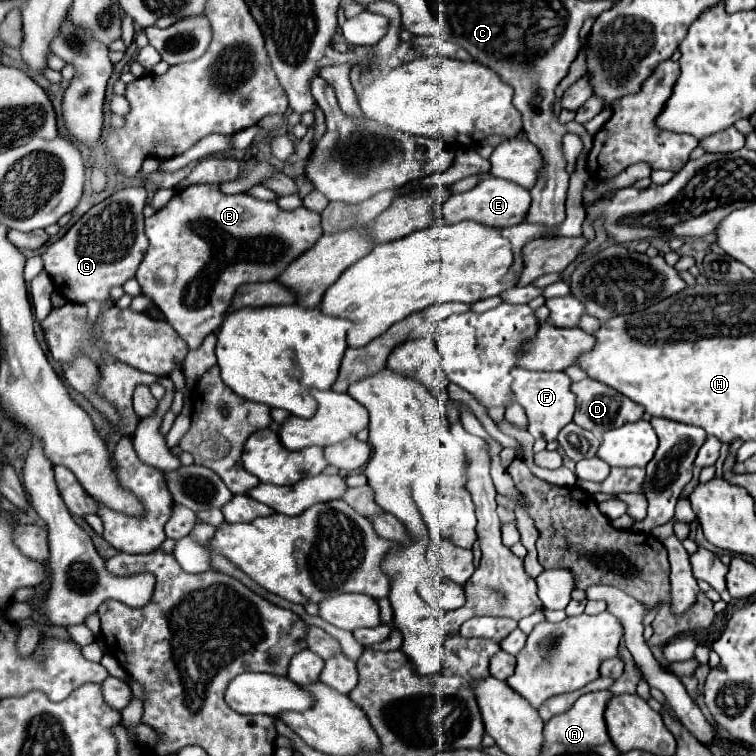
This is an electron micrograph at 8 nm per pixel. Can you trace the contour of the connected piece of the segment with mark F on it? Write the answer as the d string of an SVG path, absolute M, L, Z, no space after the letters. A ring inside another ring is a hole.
M513 368L513 392L517 402L525 408L529 418L529 432L533 438L543 438L545 442L557 440L559 430L573 420L575 396L571 392L571 378L565 372L531 372L525 368Z

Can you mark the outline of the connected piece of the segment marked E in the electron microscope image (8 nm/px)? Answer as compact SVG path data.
M487 176L475 188L471 188L467 192L451 194L445 202L441 202L437 206L437 216L445 224L457 224L461 220L473 220L473 222L481 222L481 224L491 226L491 228L507 228L507 226L515 226L515 224L525 220L525 212L529 210L529 204L531 204L529 190L525 190L525 188L521 188L509 180Z

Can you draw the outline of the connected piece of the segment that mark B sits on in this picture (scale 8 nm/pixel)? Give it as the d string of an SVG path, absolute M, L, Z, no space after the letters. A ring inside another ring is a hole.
M197 184L197 186L189 186L189 188L181 190L181 192L177 192L169 200L169 204L165 208L161 208L151 218L147 218L145 220L145 234L149 238L149 248L145 252L145 258L143 258L143 262L141 262L135 278L137 278L143 294L153 300L153 304L161 310L161 314L171 324L171 328L189 344L189 350L195 350L195 348L201 346L201 342L203 342L203 338L207 334L211 334L215 328L221 326L221 322L225 318L225 312L227 312L227 308L231 304L231 298L233 298L237 286L249 284L249 282L271 282L271 280L275 280L301 252L305 252L307 248L311 248L323 232L321 232L321 216L317 212L309 212L307 208L297 208L297 210L287 212L287 210L281 210L277 206L277 202L259 200L259 198L247 194L247 192L245 194L225 194L225 192L221 192L219 184Z

